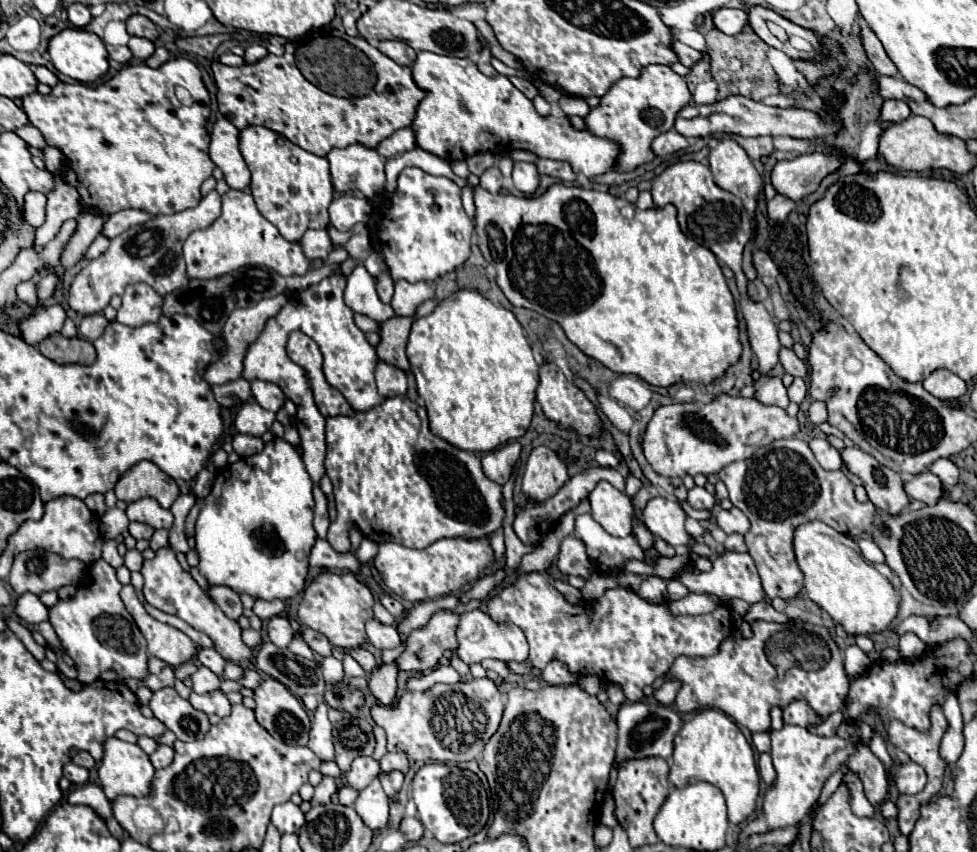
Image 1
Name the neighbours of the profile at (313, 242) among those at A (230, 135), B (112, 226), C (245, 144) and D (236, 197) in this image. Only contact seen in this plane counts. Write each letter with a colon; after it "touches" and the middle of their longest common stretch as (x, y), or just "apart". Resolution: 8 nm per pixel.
A: apart
B: apart
C: touches (311, 229)
D: touches (303, 251)

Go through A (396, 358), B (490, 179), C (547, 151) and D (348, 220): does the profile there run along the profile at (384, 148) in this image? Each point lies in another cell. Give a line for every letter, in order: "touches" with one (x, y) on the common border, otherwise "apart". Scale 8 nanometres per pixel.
A: apart
B: apart
C: touches (414, 134)
D: apart

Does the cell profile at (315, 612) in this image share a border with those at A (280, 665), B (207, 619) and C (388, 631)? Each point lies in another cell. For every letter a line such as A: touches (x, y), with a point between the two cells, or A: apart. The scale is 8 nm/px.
A: apart
B: apart
C: touches (365, 628)

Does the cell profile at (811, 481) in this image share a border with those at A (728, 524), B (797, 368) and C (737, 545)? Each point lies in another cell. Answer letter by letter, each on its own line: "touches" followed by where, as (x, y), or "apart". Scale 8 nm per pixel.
A: touches (746, 517)
B: apart
C: touches (745, 543)

